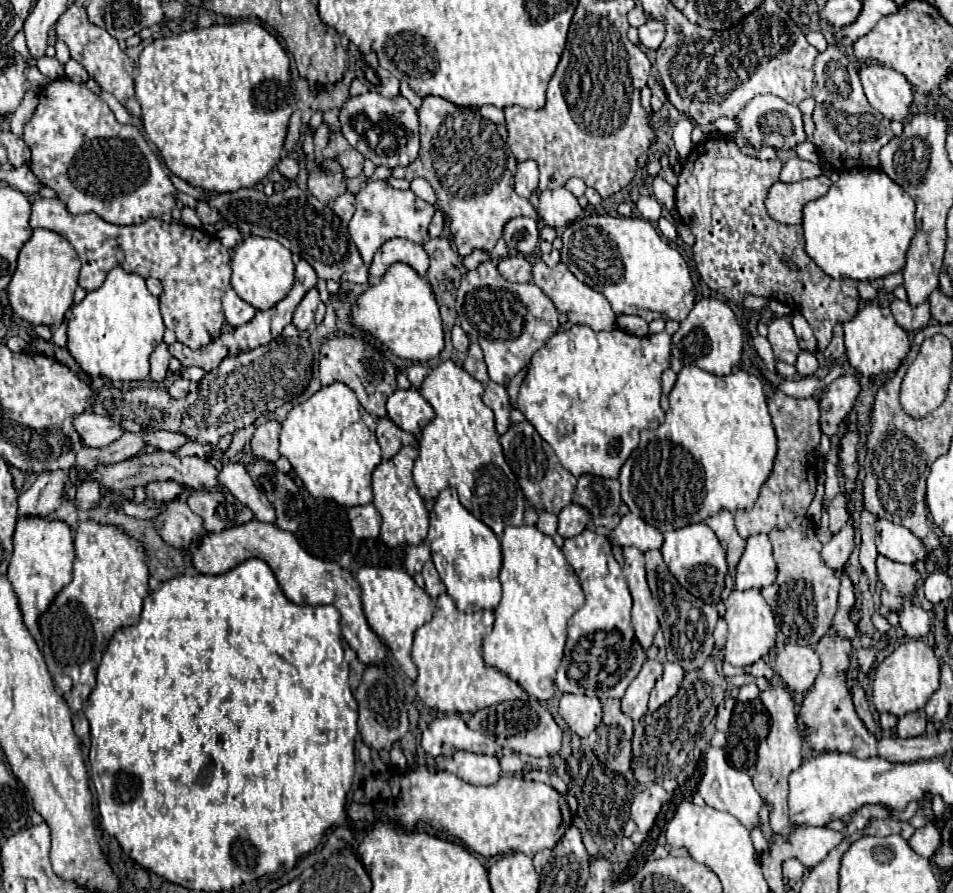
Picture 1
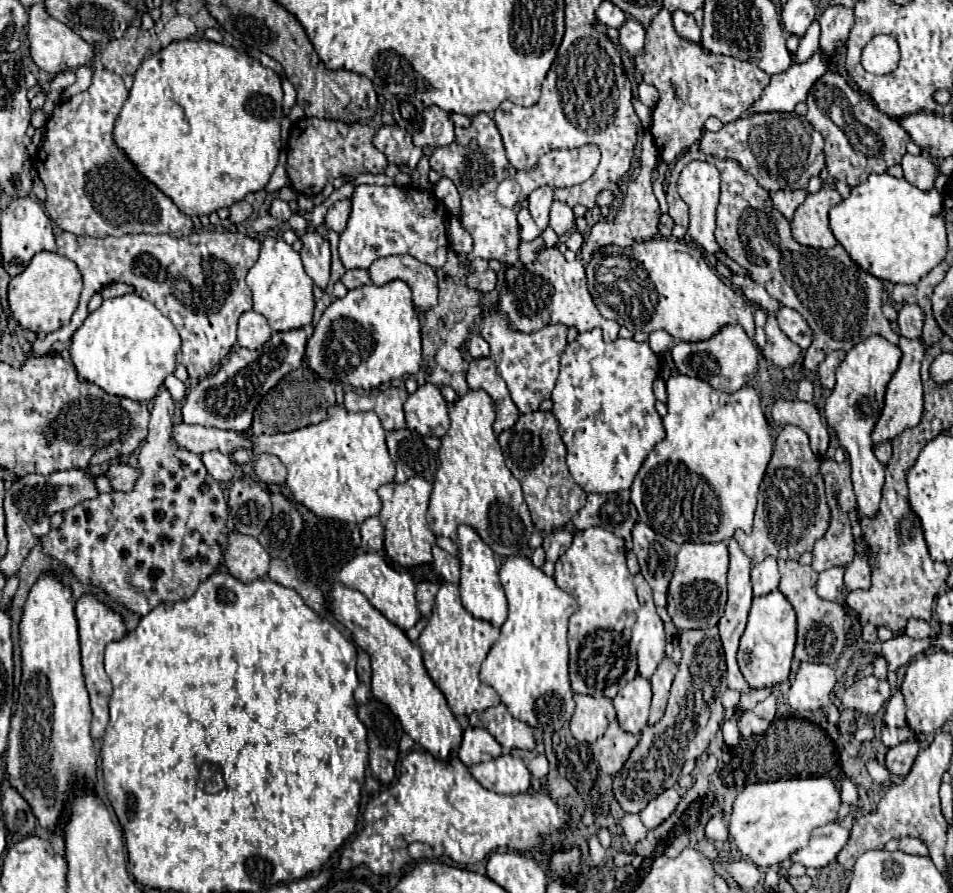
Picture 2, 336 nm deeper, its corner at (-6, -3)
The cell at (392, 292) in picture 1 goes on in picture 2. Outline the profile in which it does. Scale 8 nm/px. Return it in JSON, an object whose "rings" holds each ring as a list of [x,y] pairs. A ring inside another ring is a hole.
{"rings":[[[391,280],[383,286],[367,284],[355,290],[349,290],[345,298],[335,298],[329,308],[323,312],[319,324],[313,330],[311,340],[307,342],[307,360],[309,368],[319,376],[331,382],[351,384],[355,388],[375,388],[387,380],[413,376],[421,368],[421,322],[413,304],[411,288],[403,280]]]}

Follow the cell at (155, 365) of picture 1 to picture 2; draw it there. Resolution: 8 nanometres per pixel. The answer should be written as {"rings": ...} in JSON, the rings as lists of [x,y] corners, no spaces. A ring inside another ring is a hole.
{"rings":[[[161,386],[151,410],[147,444],[139,452],[141,478],[133,492],[111,492],[99,494],[95,500],[85,500],[63,514],[63,524],[59,530],[51,530],[41,538],[45,554],[59,558],[79,580],[103,588],[107,594],[111,594],[111,598],[123,602],[129,610],[141,616],[163,602],[191,598],[199,582],[211,576],[223,562],[229,512],[227,500],[219,488],[219,482],[207,476],[201,456],[171,446],[169,434],[173,428],[173,412],[175,402],[167,388]]]}

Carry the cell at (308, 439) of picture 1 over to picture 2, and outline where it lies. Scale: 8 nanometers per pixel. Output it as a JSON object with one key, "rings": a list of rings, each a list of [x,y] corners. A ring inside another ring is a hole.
{"rings":[[[345,406],[327,408],[327,418],[315,426],[305,426],[289,434],[273,436],[253,436],[253,454],[273,454],[287,466],[287,486],[291,488],[297,502],[305,504],[313,514],[323,518],[333,518],[341,522],[361,524],[363,520],[377,516],[381,510],[381,500],[377,488],[381,484],[393,482],[395,464],[389,458],[385,446],[385,430],[375,412],[347,412]]]}

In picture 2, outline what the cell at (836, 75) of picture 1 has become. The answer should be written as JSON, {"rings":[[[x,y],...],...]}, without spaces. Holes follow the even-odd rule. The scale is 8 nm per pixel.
{"rings":[[[827,72],[813,84],[807,96],[807,106],[809,112],[805,118],[825,138],[825,164],[835,180],[843,180],[853,188],[863,184],[869,174],[883,174],[889,166],[901,162],[905,144],[909,142],[905,130],[895,118],[889,118],[875,104],[871,104],[865,94],[849,86],[839,72]],[[831,106],[841,108],[843,120],[835,122],[831,118]]]}

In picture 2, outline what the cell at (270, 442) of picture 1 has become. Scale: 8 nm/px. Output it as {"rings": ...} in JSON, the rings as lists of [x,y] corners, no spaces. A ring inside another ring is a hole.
{"rings":[[[259,454],[255,460],[255,474],[259,482],[271,486],[271,484],[283,484],[285,482],[285,464],[271,454]]]}

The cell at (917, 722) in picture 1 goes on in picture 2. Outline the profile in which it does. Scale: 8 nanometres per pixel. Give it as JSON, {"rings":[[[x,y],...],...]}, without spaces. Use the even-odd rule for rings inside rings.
{"rings":[[[917,740],[901,742],[901,744],[893,746],[893,748],[889,748],[887,758],[885,758],[885,766],[897,776],[905,776],[905,774],[909,774],[911,766],[913,766],[917,750],[919,750],[919,742]]]}

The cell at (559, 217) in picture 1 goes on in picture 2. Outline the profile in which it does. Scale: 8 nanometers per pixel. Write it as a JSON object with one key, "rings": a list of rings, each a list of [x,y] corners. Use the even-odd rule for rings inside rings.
{"rings":[[[559,200],[553,202],[551,206],[551,216],[549,216],[549,226],[559,234],[567,234],[569,230],[575,228],[575,214],[567,204],[561,204]]]}

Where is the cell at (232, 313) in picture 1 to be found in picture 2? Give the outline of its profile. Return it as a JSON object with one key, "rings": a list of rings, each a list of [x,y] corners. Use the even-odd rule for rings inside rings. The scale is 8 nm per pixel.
{"rings":[[[247,310],[239,318],[239,332],[237,332],[237,342],[239,346],[245,346],[249,350],[255,350],[263,346],[271,336],[269,322],[265,316],[257,314],[255,310]]]}

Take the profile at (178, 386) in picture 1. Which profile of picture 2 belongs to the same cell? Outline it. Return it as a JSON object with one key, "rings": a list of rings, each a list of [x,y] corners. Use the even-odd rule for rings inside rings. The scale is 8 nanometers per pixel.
{"rings":[[[295,328],[287,332],[273,332],[271,338],[257,350],[247,348],[235,350],[215,374],[203,378],[197,386],[187,390],[181,408],[183,422],[245,432],[251,426],[253,410],[259,404],[261,396],[267,394],[287,372],[303,364],[305,346],[307,346],[305,328]]]}

